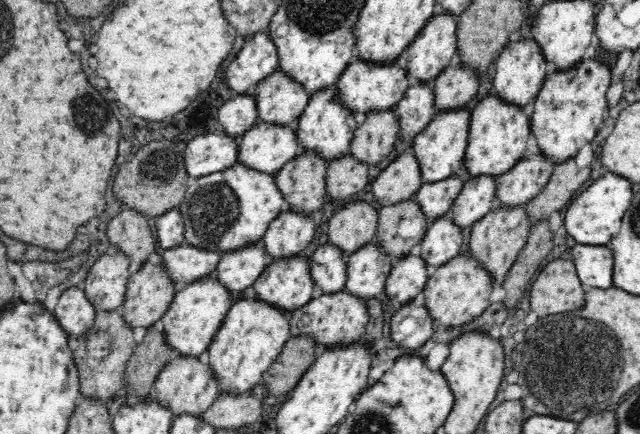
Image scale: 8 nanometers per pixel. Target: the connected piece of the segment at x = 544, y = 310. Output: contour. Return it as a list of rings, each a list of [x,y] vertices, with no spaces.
[[[550,261],[530,285],[531,310],[538,318],[583,309],[585,295],[573,261]]]

